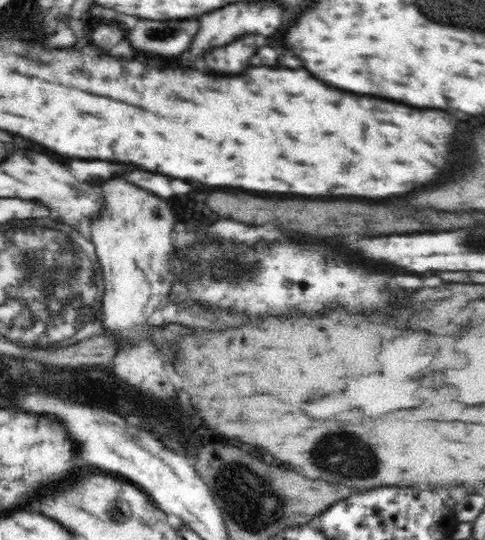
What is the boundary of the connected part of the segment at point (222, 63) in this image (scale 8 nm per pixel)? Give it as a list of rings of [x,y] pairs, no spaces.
[[[237,40],[223,50],[213,50],[213,54],[207,54],[205,62],[217,74],[237,76],[249,68],[249,60],[253,58],[255,50],[257,48],[251,48],[249,44],[245,44],[245,40]]]

